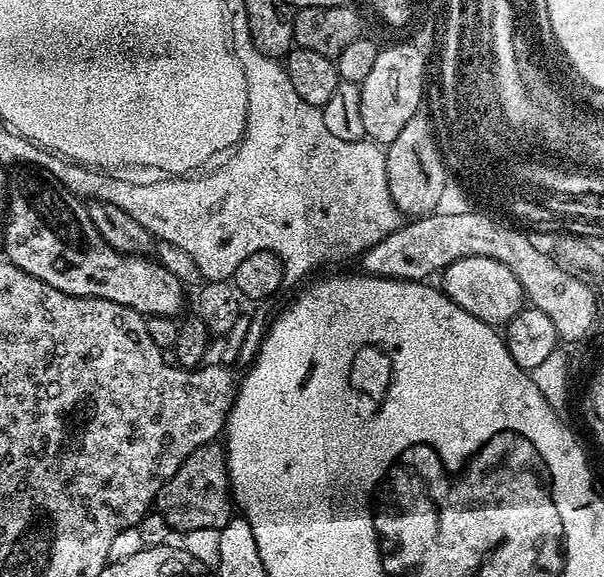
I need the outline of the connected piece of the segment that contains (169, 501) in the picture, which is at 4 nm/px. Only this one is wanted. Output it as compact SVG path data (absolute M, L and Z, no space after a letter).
M218 441L206 442L197 448L173 472L173 476L155 497L154 505L170 524L172 531L207 530L218 532L233 516L231 481L227 475L227 452Z

